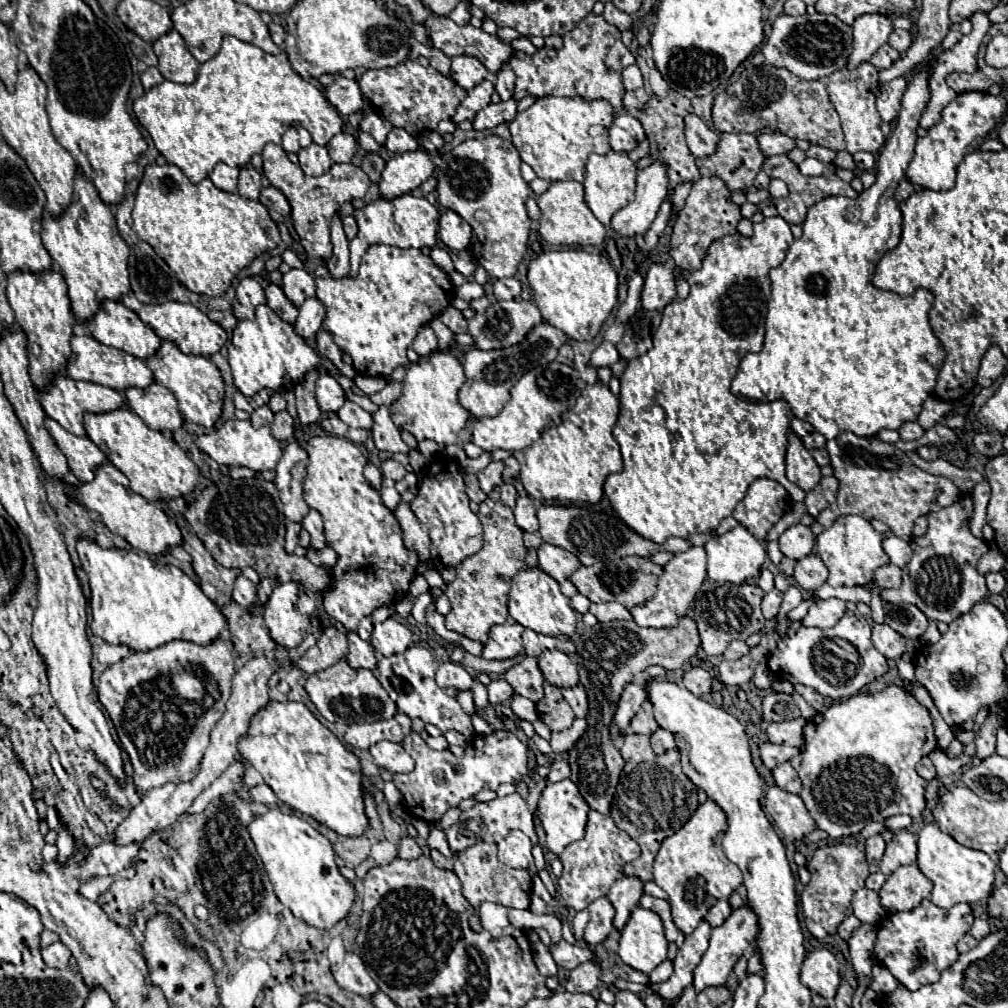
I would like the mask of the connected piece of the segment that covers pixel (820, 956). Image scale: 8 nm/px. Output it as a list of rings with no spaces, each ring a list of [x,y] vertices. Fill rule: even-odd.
[[[817,949],[809,953],[803,961],[801,983],[825,999],[833,999],[841,983],[839,963],[835,955],[827,949]]]

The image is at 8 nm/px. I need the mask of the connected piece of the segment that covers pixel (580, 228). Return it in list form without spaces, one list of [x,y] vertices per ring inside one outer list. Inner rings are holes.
[[[555,181],[543,195],[537,197],[537,205],[543,211],[543,217],[539,221],[539,235],[551,243],[551,245],[601,245],[607,229],[597,217],[591,213],[583,199],[583,185],[577,181]]]

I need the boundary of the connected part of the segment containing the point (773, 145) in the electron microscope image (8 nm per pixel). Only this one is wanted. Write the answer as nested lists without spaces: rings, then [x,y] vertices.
[[[757,133],[755,135],[759,141],[759,149],[763,155],[771,157],[771,155],[779,155],[779,153],[787,153],[795,147],[791,137],[785,137],[783,133]]]

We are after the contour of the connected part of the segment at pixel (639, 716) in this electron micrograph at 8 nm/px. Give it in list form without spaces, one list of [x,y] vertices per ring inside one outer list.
[[[643,701],[641,709],[635,713],[635,717],[631,719],[631,729],[637,731],[639,735],[651,735],[659,729],[659,725],[655,723],[655,717],[653,717],[653,709],[649,705],[649,701]]]

